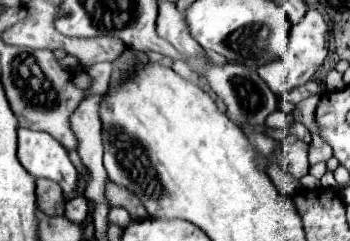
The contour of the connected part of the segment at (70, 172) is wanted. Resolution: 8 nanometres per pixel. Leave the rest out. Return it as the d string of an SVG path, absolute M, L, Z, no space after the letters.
M18 130L18 160L34 178L48 178L62 186L66 194L72 194L78 184L78 172L68 158L66 148L36 130Z

